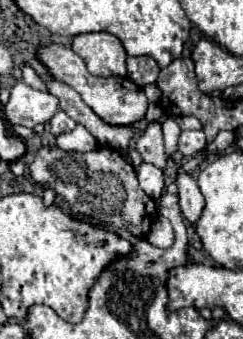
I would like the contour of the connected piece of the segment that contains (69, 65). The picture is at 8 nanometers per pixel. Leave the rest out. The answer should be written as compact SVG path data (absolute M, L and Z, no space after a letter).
M52 44L48 48L40 48L38 58L50 68L50 72L52 72L52 76L56 80L62 80L62 82L70 84L82 96L82 100L104 122L108 122L108 124L132 124L132 122L140 120L142 114L146 114L146 108L148 108L146 94L130 78L100 78L100 76L92 76L86 70L84 60L78 54L74 54L70 48L60 46L60 44Z

